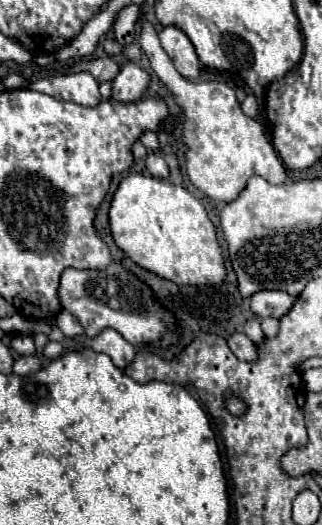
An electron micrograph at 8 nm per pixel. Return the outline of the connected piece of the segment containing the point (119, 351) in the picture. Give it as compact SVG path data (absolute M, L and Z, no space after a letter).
M103 329L97 337L87 339L87 345L93 347L93 351L101 351L111 357L111 361L119 367L125 369L133 359L135 359L135 347L123 339L121 333L115 329Z

